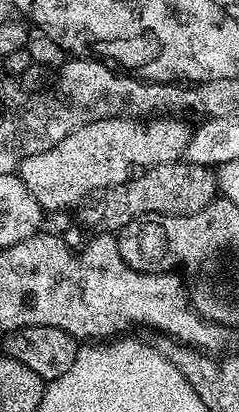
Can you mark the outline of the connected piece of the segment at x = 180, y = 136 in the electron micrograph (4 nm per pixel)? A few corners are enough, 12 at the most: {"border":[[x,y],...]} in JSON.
{"border":[[177,116],[104,118],[23,160],[42,211],[178,161]]}

